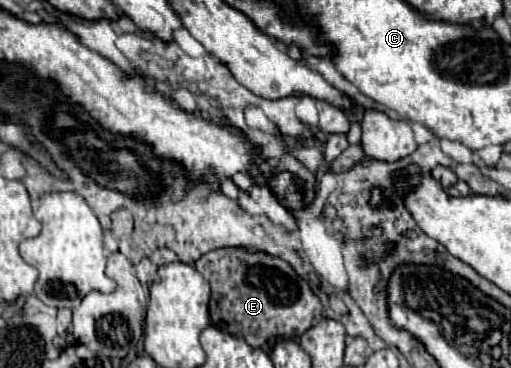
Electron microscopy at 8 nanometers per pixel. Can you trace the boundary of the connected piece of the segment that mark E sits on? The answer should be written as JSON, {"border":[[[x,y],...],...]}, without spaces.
{"border":[[[215,249],[195,261],[195,269],[211,285],[209,315],[211,323],[235,337],[263,347],[275,339],[299,339],[305,329],[321,321],[323,305],[293,267],[265,253],[247,253],[245,249]]]}

